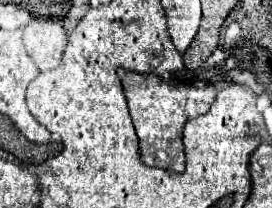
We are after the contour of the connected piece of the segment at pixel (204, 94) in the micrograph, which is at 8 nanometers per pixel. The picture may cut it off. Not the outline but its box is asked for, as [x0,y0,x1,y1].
[119,68,217,172]

